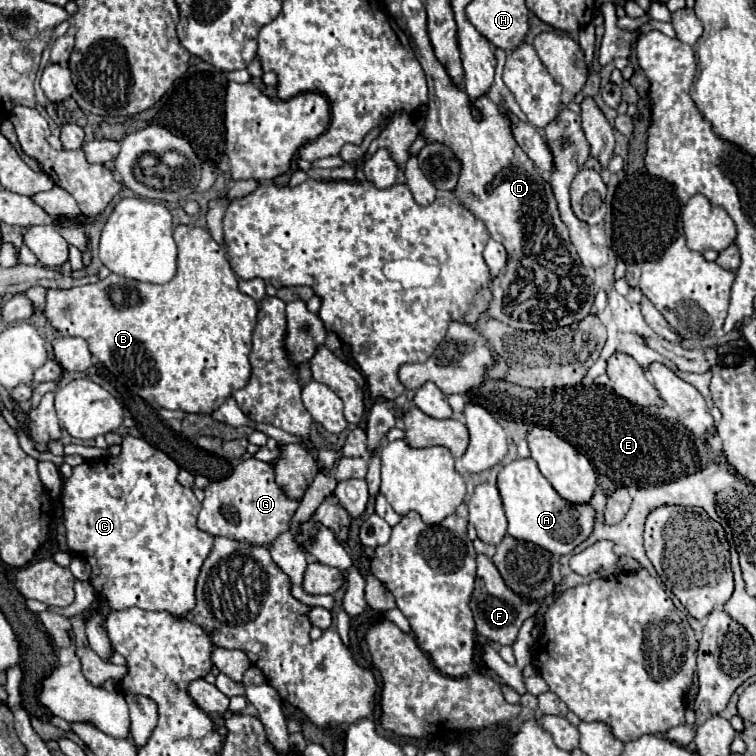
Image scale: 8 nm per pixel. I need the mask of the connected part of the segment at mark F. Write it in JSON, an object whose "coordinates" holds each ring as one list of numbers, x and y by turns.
{"coordinates":[[478,554,476,562,478,562,478,578,476,578,476,590,470,600,470,608,472,608,474,620,476,620,476,630,480,636,484,636,488,640,494,640,502,646,512,646,524,620,528,620,530,616,534,616,538,612,540,600,526,600,520,594,512,592,488,556]]}

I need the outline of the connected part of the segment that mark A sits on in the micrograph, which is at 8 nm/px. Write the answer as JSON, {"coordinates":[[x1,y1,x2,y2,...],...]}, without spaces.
{"coordinates":[[518,458,498,474,498,490,508,518,508,534,516,540,540,544,582,544,594,530,596,510,590,504,570,504,540,474,532,458]]}

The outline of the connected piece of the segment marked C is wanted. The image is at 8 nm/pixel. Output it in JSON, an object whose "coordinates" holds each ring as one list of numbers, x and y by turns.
{"coordinates":[[126,436,120,456,84,462,74,468,72,476,64,484,62,504,68,548,90,564,90,584,108,600,112,610,138,606,142,610,164,610,174,616,184,616,196,606,196,578,212,550,214,538,196,526,202,504,194,496,192,488,184,488,178,482,178,472,178,464,168,454,144,438]]}

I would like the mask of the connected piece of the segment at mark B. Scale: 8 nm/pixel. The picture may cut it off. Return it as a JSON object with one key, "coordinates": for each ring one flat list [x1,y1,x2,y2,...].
{"coordinates":[[178,226,174,230,174,240,178,246,178,272,176,276,162,286,156,284,144,284,138,280,130,280,118,274,110,274,104,280,98,280,96,284,88,284,88,286,76,286,70,290,48,290,46,292,46,308,44,314,48,318,48,322,62,334,62,336,80,336,90,344,90,352,114,374,116,382,120,382,126,390,130,390,132,394,138,394,142,400,146,400,154,409,168,408,168,410,182,410,182,412,200,412,200,414,210,414,212,410,216,410,228,396,232,396,234,390,244,388,248,384,250,378,250,352,252,352,252,334,256,328,256,316,258,316,258,304,250,298,244,296,238,290,238,280,234,270,230,268,230,262,226,258,226,252,220,244,214,242,214,238,208,234,208,230,196,228,196,226]]}

